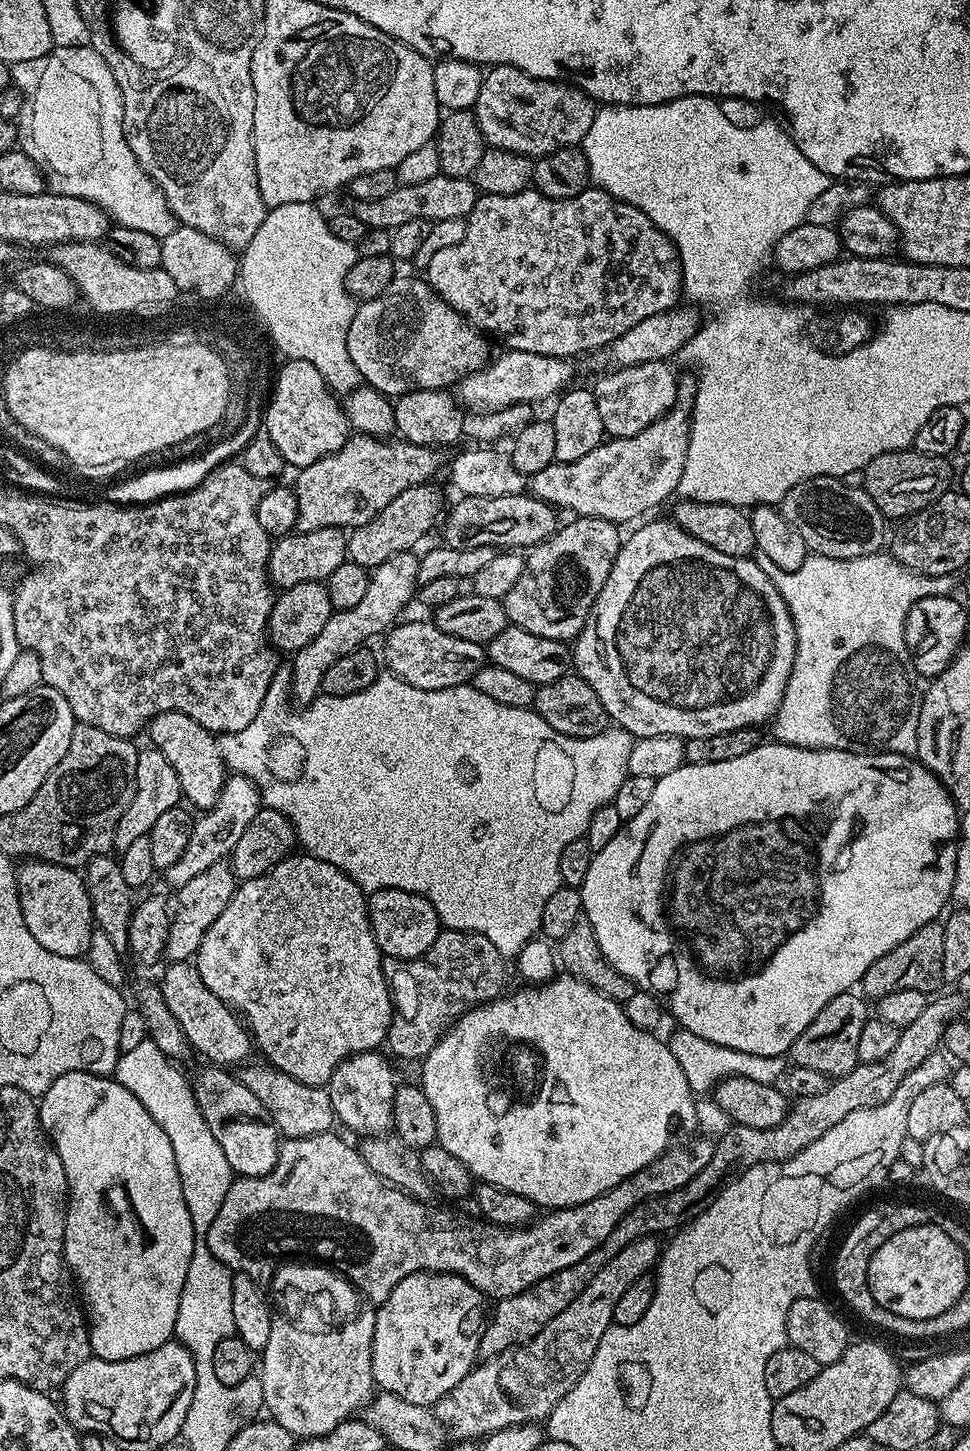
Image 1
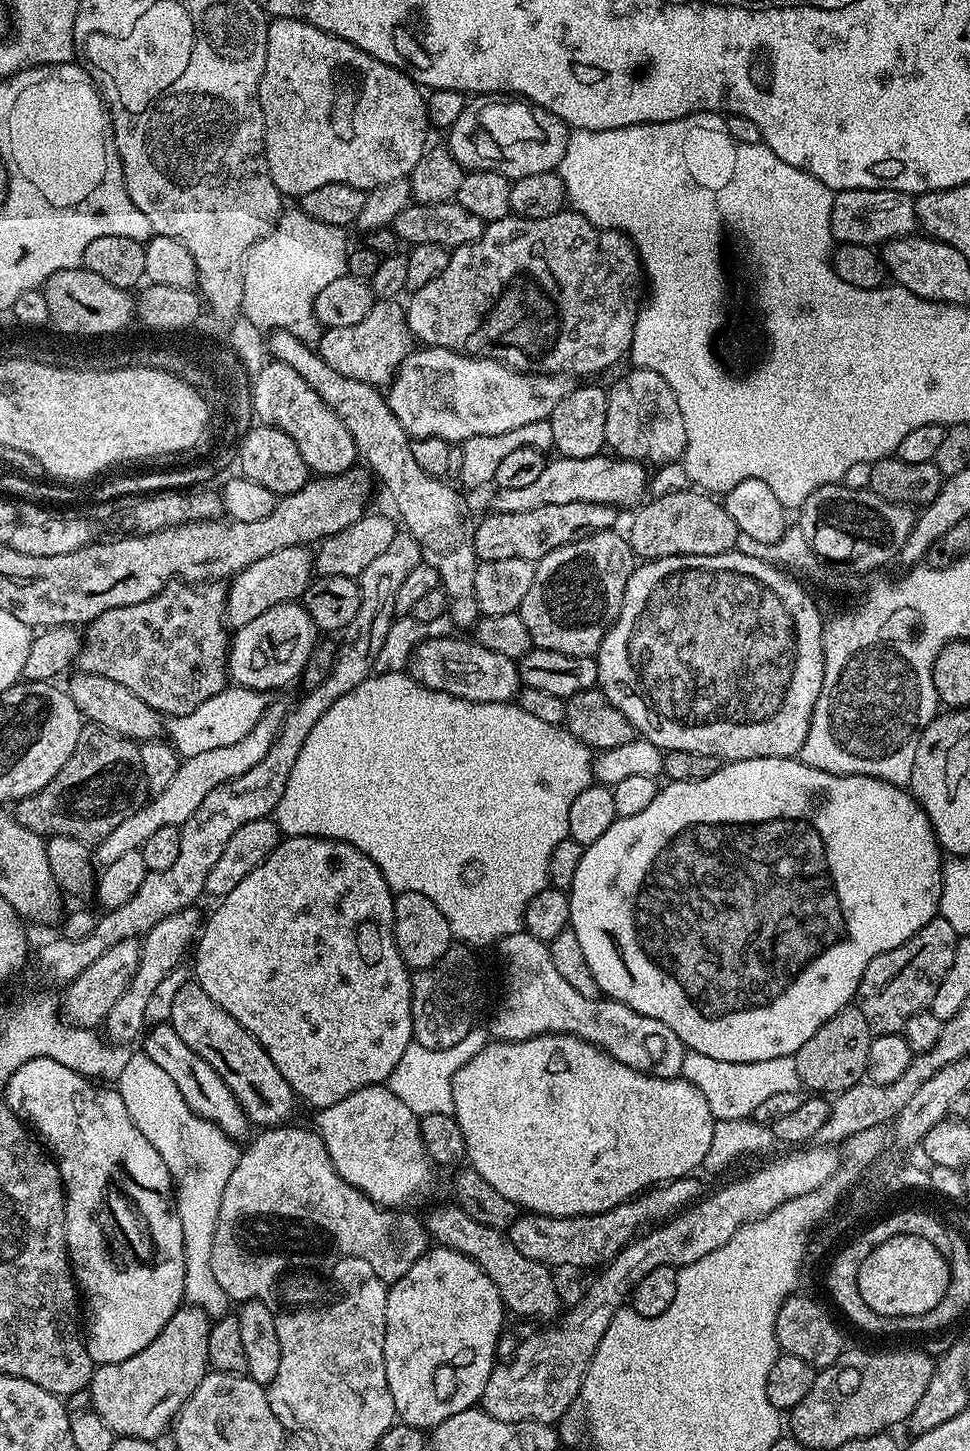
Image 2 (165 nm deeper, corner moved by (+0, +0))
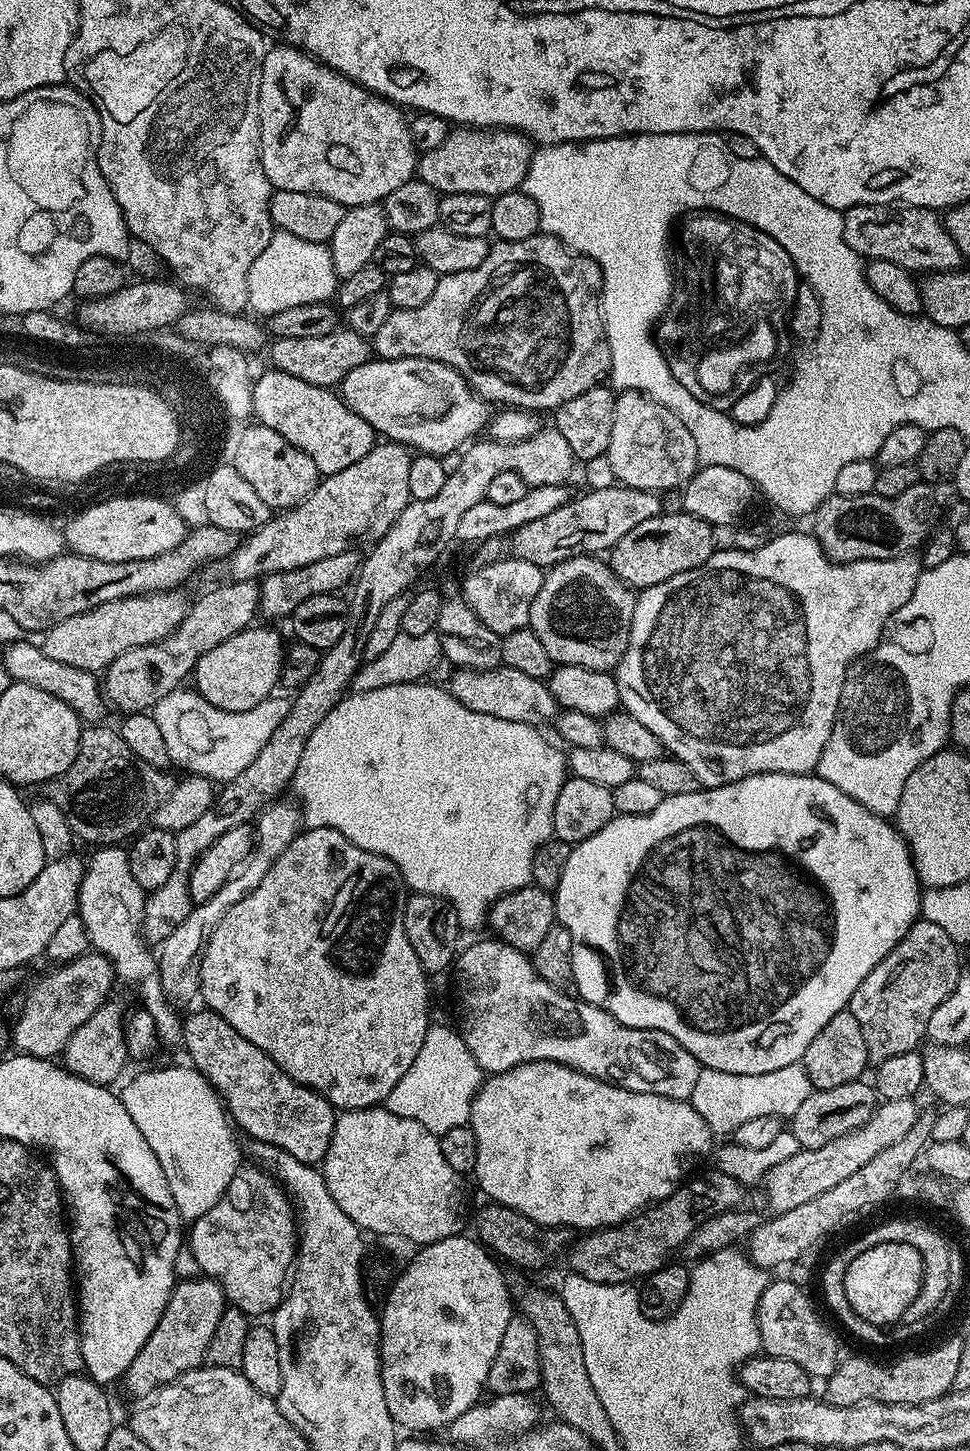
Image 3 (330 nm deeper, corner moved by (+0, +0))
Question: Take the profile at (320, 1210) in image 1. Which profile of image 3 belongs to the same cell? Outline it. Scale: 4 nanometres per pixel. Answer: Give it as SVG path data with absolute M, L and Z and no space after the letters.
M251 1167L237 1168L222 1198L218 1198L218 1202L214 1202L214 1206L210 1206L210 1210L206 1210L202 1218L191 1221L192 1233L189 1236L187 1233L186 1244L198 1262L200 1272L207 1279L220 1283L224 1299L231 1307L242 1310L249 1318L264 1318L275 1312L284 1299L286 1273L294 1264L293 1240L298 1232L298 1220L287 1192L265 1169Z

